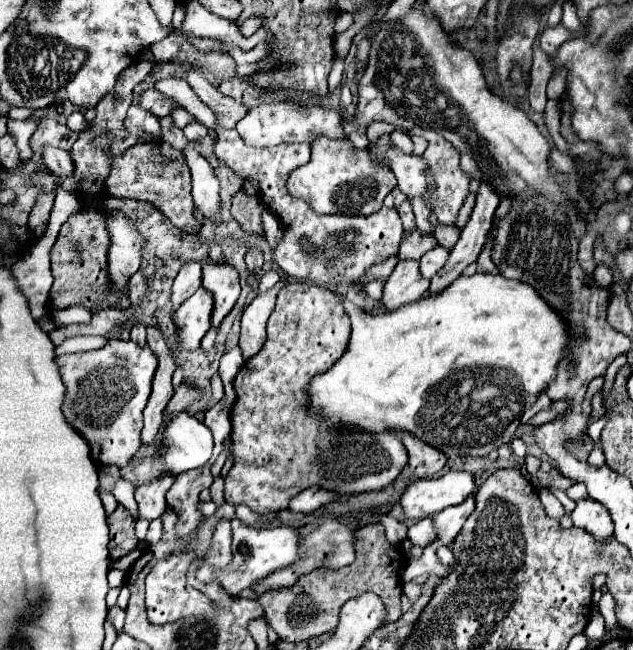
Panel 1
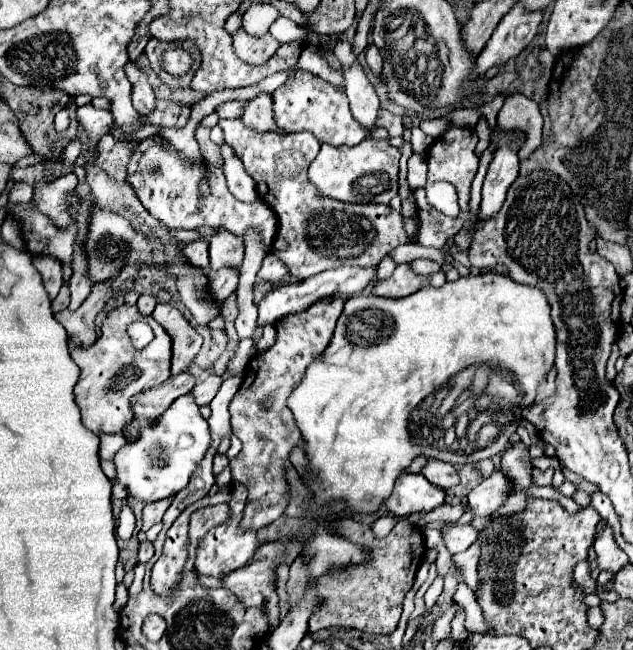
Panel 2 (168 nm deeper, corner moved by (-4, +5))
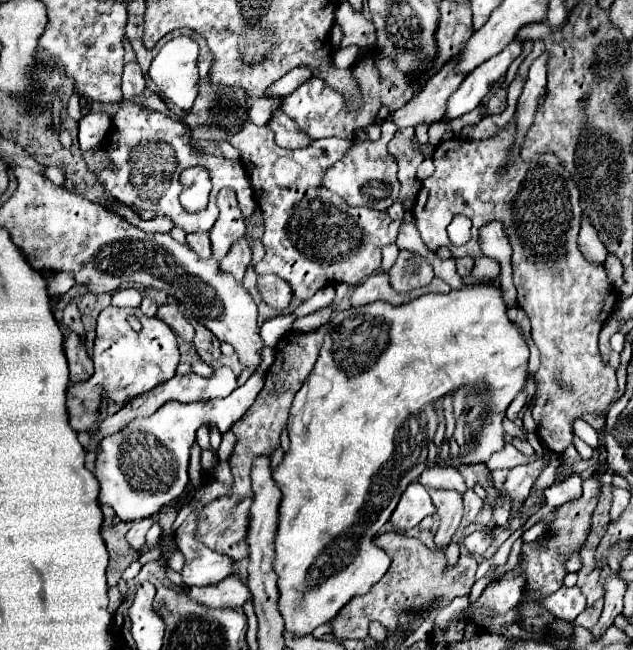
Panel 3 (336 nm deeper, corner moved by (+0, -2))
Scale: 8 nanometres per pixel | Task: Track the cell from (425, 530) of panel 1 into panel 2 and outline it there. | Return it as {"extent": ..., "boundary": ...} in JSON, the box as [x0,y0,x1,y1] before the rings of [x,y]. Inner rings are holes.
{"extent":[440,524,478,554],"boundary":[[[444,524],[440,528],[440,534],[446,540],[446,546],[448,546],[448,550],[452,554],[464,552],[478,538],[478,530],[468,526],[468,524],[464,524],[464,526],[460,526],[460,524]]]}

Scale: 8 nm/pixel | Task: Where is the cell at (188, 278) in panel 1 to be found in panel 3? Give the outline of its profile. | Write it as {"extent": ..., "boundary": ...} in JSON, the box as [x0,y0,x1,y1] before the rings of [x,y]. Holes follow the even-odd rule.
{"extent":[186,233,210,257],"boundary":[[[190,233],[186,235],[186,243],[198,253],[198,257],[210,257],[210,237],[208,233]]]}

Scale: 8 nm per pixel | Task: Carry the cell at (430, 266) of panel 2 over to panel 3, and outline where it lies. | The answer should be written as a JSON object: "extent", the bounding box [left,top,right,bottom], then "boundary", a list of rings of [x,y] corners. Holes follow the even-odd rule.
{"extent":[388,249,434,293],"boundary":[[[402,249],[396,263],[388,271],[388,277],[394,291],[408,293],[412,289],[428,285],[434,277],[434,271],[432,265],[422,255]]]}

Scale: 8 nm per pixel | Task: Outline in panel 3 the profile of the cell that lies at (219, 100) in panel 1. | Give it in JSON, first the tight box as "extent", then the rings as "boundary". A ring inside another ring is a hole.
{"extent":[268,109,314,149],"boundary":[[[280,109],[274,111],[274,117],[268,127],[274,131],[276,143],[286,149],[304,149],[314,141],[312,137],[302,133],[300,127],[290,117],[286,117],[286,113],[282,113]]]}

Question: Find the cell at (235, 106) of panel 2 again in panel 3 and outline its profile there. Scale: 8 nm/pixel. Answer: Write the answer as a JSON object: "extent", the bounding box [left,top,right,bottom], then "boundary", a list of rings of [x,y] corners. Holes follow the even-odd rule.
{"extent":[250,95,282,125],"boundary":[[[266,95],[266,97],[260,97],[260,99],[256,99],[254,101],[254,105],[252,105],[252,109],[250,109],[250,119],[252,119],[252,123],[256,123],[256,125],[268,125],[270,123],[270,115],[280,107],[280,103],[282,103],[282,97],[270,97],[270,95]]]}

